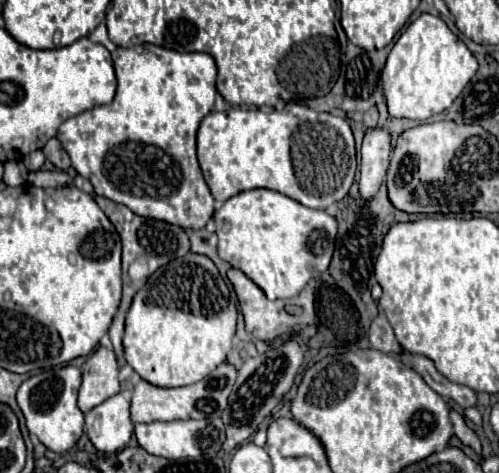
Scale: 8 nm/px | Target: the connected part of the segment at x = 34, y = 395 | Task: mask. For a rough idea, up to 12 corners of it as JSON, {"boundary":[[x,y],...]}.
{"boundary":[[81,370],[27,378],[17,404],[29,434],[67,452],[83,434]]}

